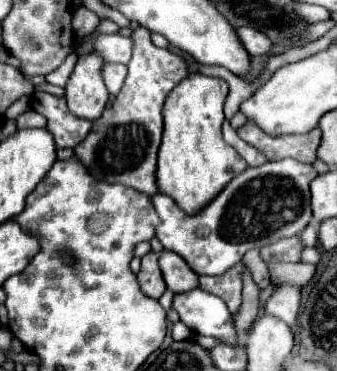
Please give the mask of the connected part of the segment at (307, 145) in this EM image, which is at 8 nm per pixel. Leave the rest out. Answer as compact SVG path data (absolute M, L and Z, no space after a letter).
M246 122L242 128L238 128L238 134L242 140L262 150L268 160L294 158L304 164L312 164L317 159L316 152L321 141L321 130L318 127L306 134L270 136L254 122Z

